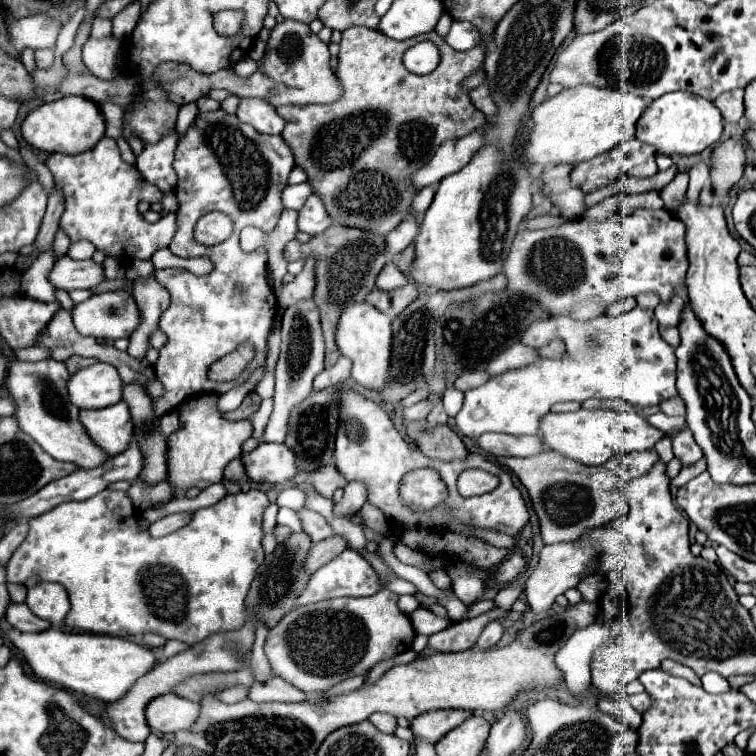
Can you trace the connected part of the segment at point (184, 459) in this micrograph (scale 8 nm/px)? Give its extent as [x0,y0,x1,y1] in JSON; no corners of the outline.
[167,394,253,490]

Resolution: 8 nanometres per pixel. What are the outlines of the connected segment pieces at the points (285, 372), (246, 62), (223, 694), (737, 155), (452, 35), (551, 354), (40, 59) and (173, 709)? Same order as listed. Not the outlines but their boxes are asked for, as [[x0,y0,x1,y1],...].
[[263,300,325,442],[233,58,257,76],[217,686,247,704],[711,138,745,192],[445,20,481,50],[539,340,565,358],[35,48,54,68],[147,694,201,734]]

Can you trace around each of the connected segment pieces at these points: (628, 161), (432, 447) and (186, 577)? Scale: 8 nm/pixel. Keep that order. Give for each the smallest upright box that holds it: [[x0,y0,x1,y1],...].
[[571,138,657,194],[405,420,469,462],[7,490,269,644]]

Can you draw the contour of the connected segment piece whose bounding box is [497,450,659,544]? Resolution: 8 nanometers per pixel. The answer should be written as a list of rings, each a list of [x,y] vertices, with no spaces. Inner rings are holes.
[[[549,450],[529,458],[497,458],[497,462],[507,466],[527,488],[533,510],[539,516],[545,544],[579,540],[581,532],[627,516],[629,504],[625,500],[625,484],[649,472],[649,466],[657,460],[659,454],[655,450],[613,456],[603,466],[585,466],[575,460],[563,460],[563,456]]]

